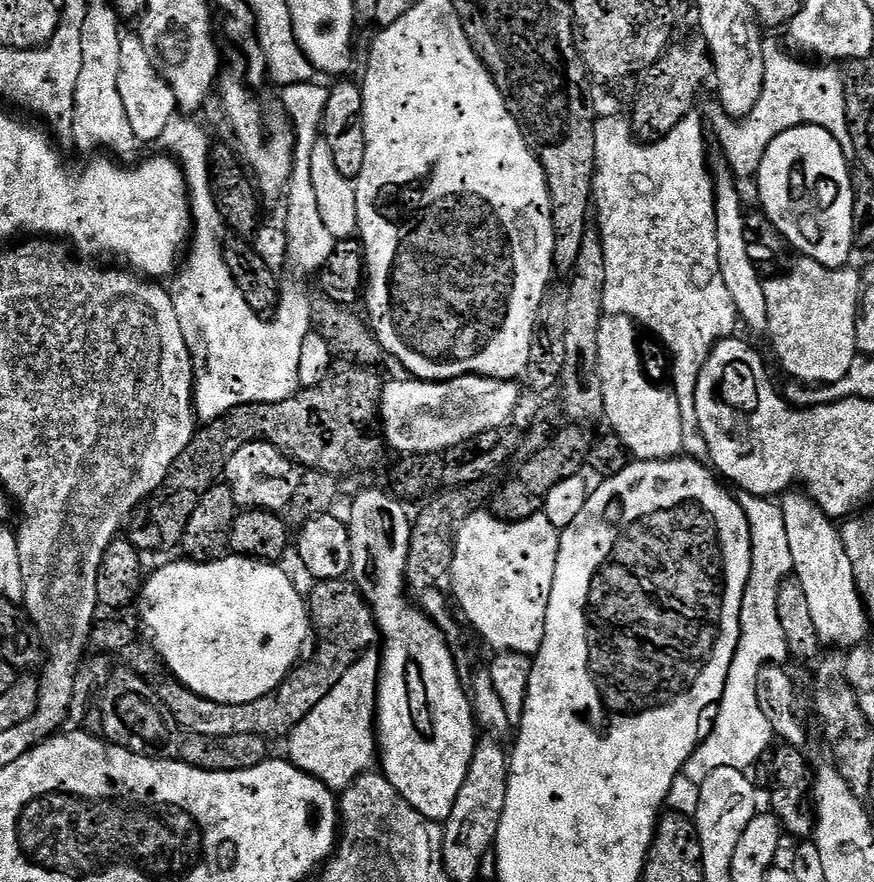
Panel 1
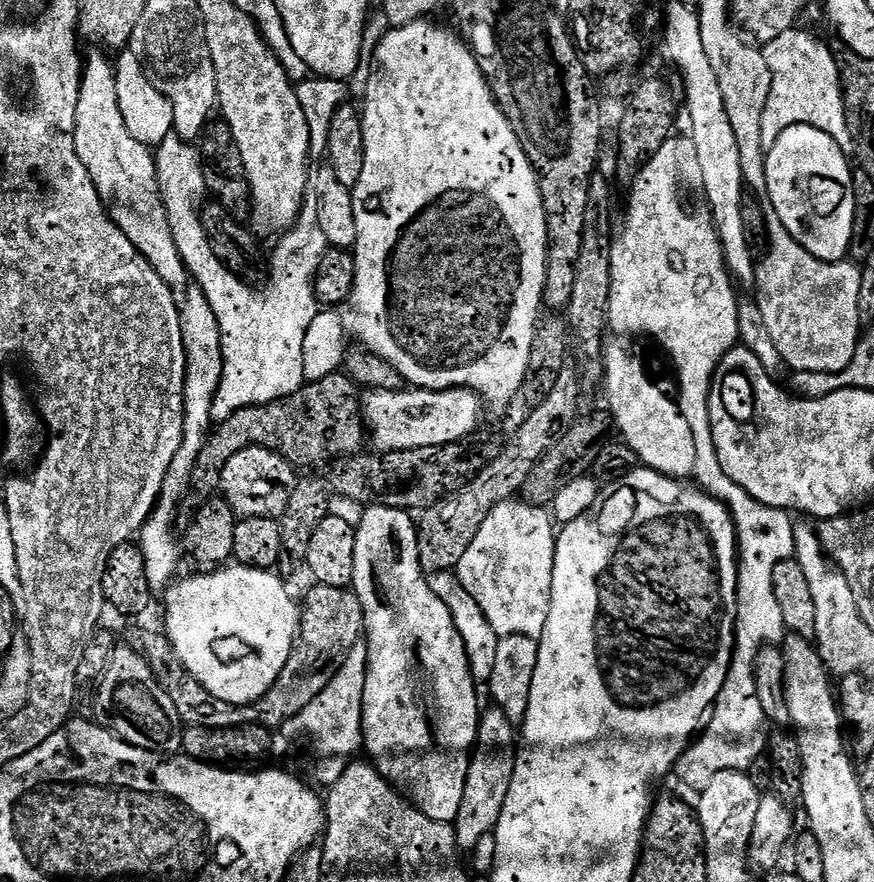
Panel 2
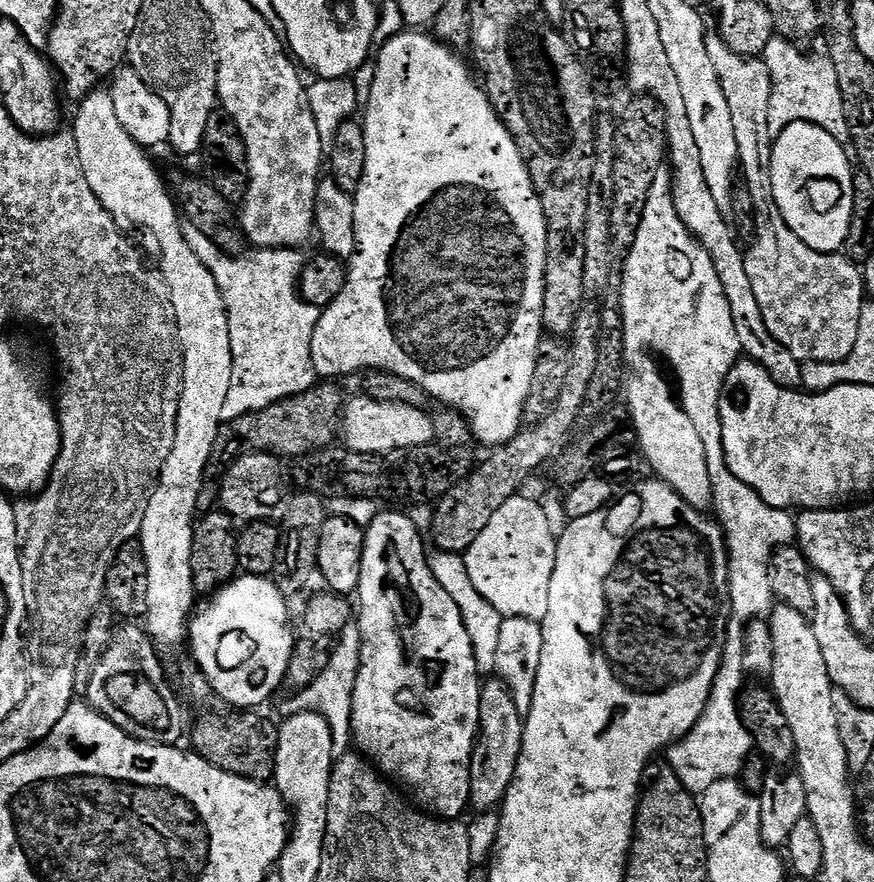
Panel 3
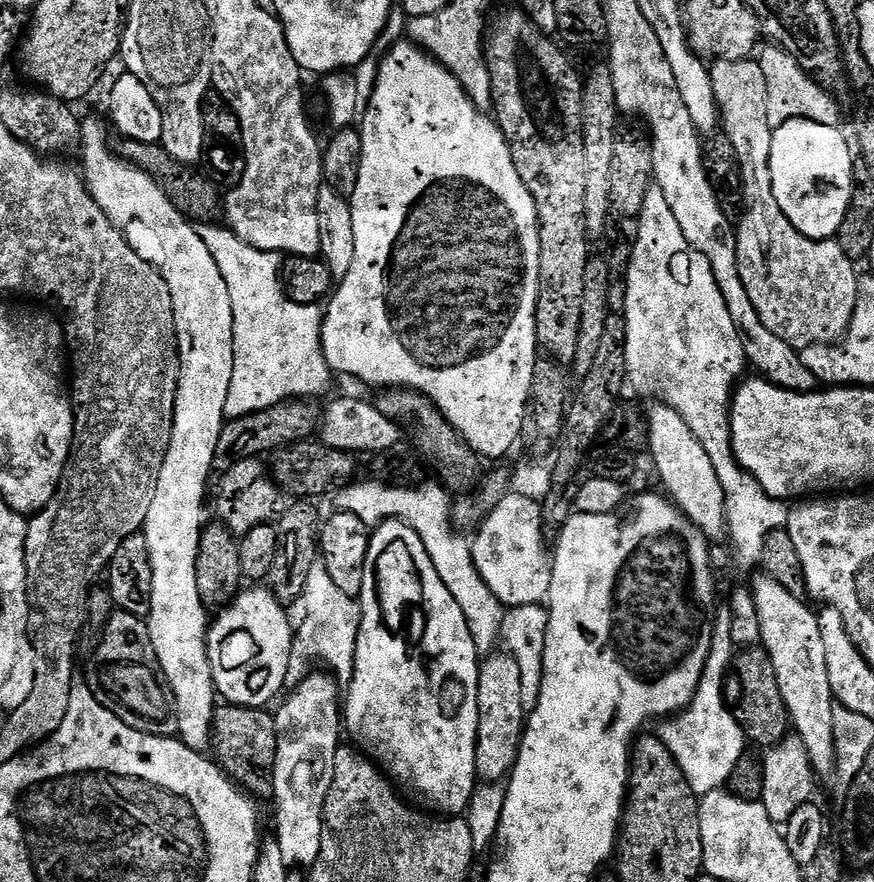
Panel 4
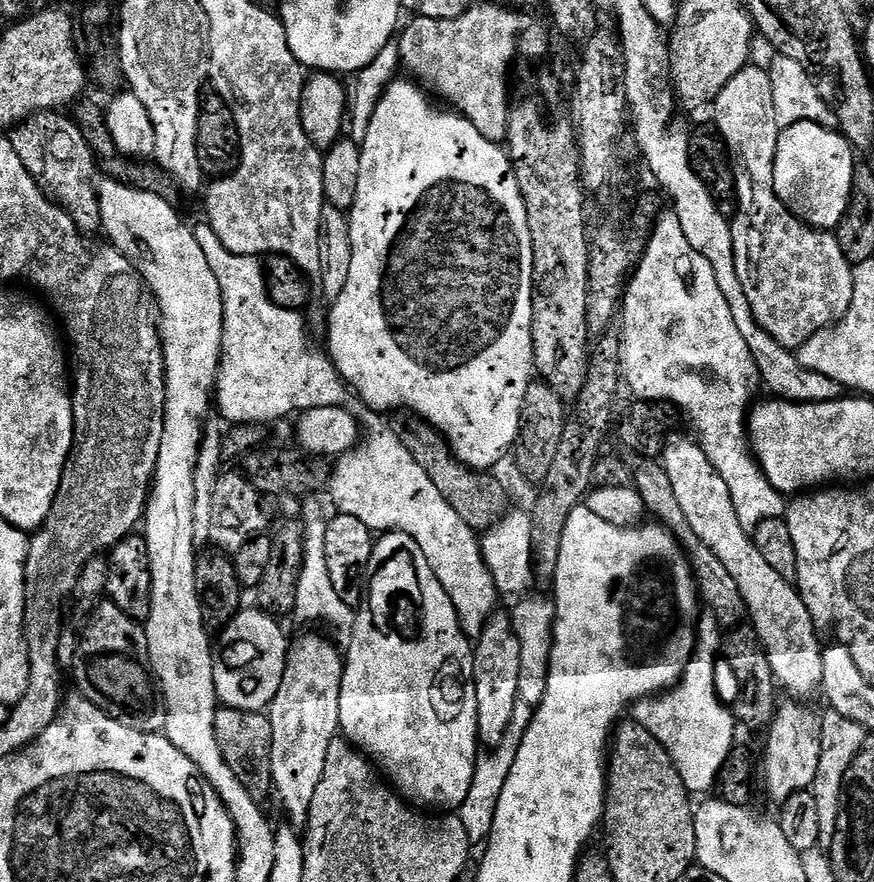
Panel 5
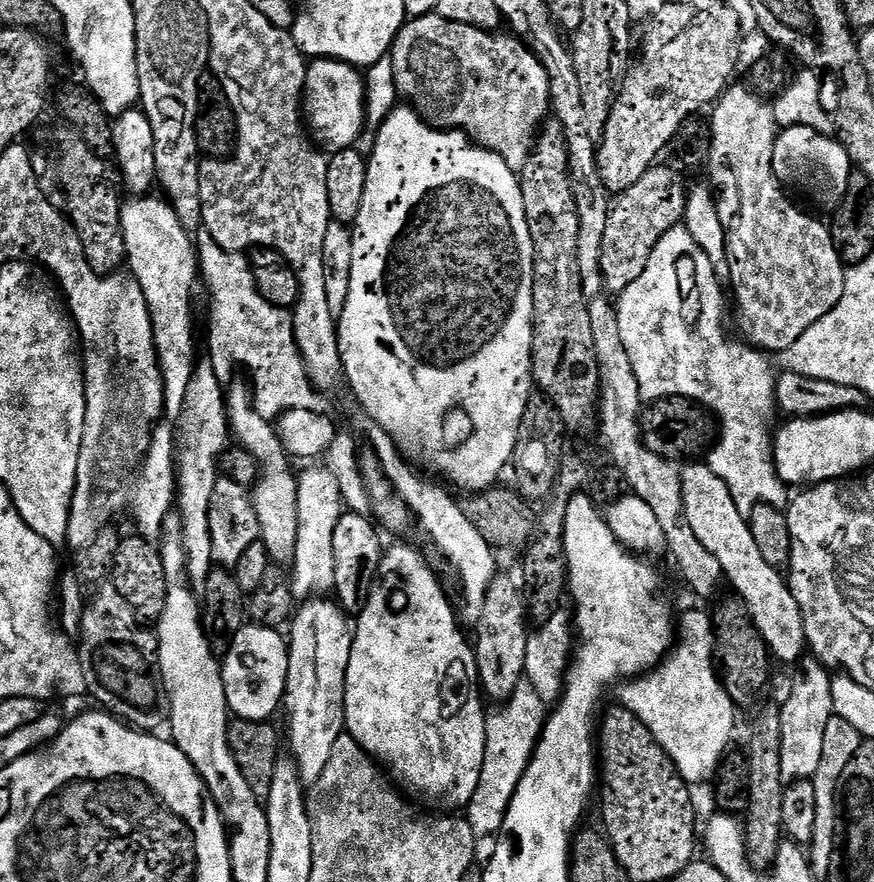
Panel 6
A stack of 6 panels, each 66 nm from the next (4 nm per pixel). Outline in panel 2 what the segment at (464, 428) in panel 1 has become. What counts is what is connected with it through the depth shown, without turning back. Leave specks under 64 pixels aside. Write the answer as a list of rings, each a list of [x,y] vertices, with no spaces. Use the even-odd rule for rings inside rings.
[[[443,388],[440,392],[378,389],[362,396],[364,422],[371,443],[373,440],[381,453],[458,442],[481,427],[480,408],[482,397],[468,388]]]

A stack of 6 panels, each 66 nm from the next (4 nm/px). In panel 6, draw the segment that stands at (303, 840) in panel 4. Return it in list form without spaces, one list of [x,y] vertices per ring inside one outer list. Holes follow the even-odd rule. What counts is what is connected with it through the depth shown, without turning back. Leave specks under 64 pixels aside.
[[[316,598],[320,600],[308,600],[304,605],[297,607],[294,612],[294,619],[291,621],[292,636],[288,640],[288,687],[286,689],[286,708],[288,704],[288,736],[286,732],[286,744],[292,747],[290,752],[291,759],[296,761],[298,770],[300,771],[300,779],[305,785],[311,786],[318,782],[318,778],[322,774],[322,770],[326,770],[326,762],[330,762],[330,750],[334,750],[334,742],[338,742],[338,738],[345,735],[344,726],[344,675],[348,669],[350,660],[350,650],[352,649],[352,641],[354,639],[354,628],[350,623],[349,617],[346,615],[339,603],[330,598]]]

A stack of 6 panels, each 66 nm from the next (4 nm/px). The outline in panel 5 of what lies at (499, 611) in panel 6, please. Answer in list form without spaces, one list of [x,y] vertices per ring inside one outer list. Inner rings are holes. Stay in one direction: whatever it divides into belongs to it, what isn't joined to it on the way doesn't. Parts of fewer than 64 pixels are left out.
[[[493,615],[488,625],[484,628],[484,633],[478,638],[478,643],[474,648],[476,658],[476,697],[478,698],[478,730],[480,731],[478,740],[491,750],[496,750],[503,745],[514,721],[518,715],[516,704],[521,703],[520,699],[520,643],[516,637],[516,631],[512,628],[512,621],[507,615]]]

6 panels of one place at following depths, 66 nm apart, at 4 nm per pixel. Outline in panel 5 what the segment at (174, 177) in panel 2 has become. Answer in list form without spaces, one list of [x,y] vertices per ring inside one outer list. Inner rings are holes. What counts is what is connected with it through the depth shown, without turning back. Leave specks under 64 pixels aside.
[[[211,234],[201,235],[200,245],[210,262],[210,270],[214,270],[218,278],[224,299],[224,350],[221,353],[214,402],[218,408],[220,406],[220,414],[229,420],[229,425],[267,425],[267,420],[272,420],[276,416],[276,404],[304,404],[300,406],[318,408],[333,404],[335,408],[345,407],[349,403],[349,385],[340,377],[340,372],[332,363],[332,357],[327,351],[323,347],[315,348],[312,345],[303,315],[300,312],[279,308],[269,298],[265,265],[257,257],[239,256],[226,250],[223,242]]]

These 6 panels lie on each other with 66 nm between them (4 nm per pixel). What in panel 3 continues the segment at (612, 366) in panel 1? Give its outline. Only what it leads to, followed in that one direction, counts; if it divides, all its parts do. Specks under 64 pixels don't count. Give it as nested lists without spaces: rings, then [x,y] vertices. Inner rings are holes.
[[[640,368],[623,381],[622,400],[628,403],[626,412],[630,417],[630,428],[636,431],[639,451],[656,471],[653,473],[670,485],[687,504],[697,510],[707,509],[712,504],[712,483],[706,466],[706,450],[702,450],[702,438],[698,438],[694,422],[690,422],[681,408],[673,389],[672,392],[668,389],[667,382],[658,373]]]

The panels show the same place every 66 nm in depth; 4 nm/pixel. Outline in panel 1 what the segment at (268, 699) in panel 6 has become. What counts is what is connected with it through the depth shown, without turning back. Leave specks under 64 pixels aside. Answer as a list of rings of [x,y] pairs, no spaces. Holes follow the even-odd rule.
[[[225,554],[219,560],[205,560],[197,562],[191,558],[179,558],[173,564],[168,564],[165,568],[160,568],[156,573],[149,575],[144,581],[142,595],[138,601],[140,616],[144,619],[143,631],[146,633],[150,644],[155,648],[157,654],[163,660],[165,669],[176,680],[184,684],[202,699],[210,699],[214,702],[224,704],[242,704],[260,699],[264,695],[270,694],[288,676],[288,673],[297,666],[301,659],[300,651],[304,648],[304,643],[308,640],[310,633],[309,605],[305,597],[300,597],[298,589],[292,585],[292,580],[280,569],[281,565],[276,562],[265,562],[254,560],[247,556],[235,554]]]

